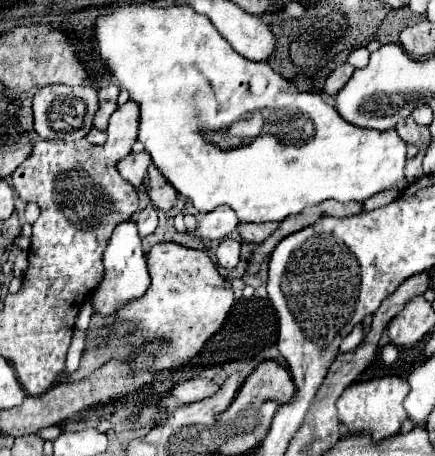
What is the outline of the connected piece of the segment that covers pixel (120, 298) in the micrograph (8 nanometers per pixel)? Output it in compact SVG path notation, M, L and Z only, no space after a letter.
M134 221L120 223L120 227L116 227L116 231L112 233L112 239L104 251L102 263L104 263L102 281L90 295L92 309L94 309L94 313L98 313L102 317L116 317L120 307L124 307L126 303L130 303L134 299L140 299L150 285L150 275L146 269L146 255L142 251L140 235L136 231Z

